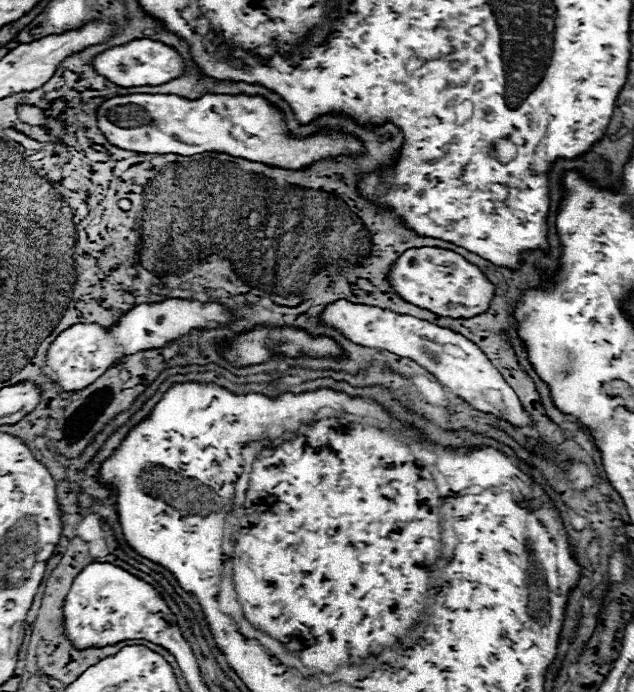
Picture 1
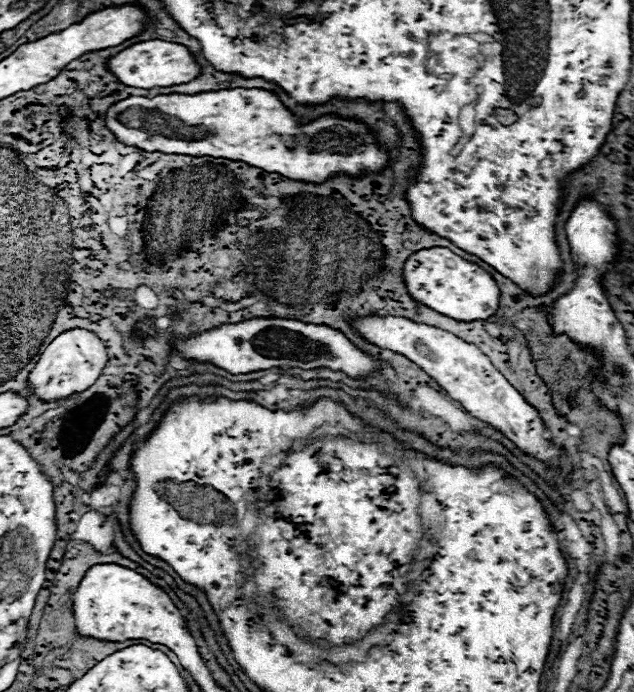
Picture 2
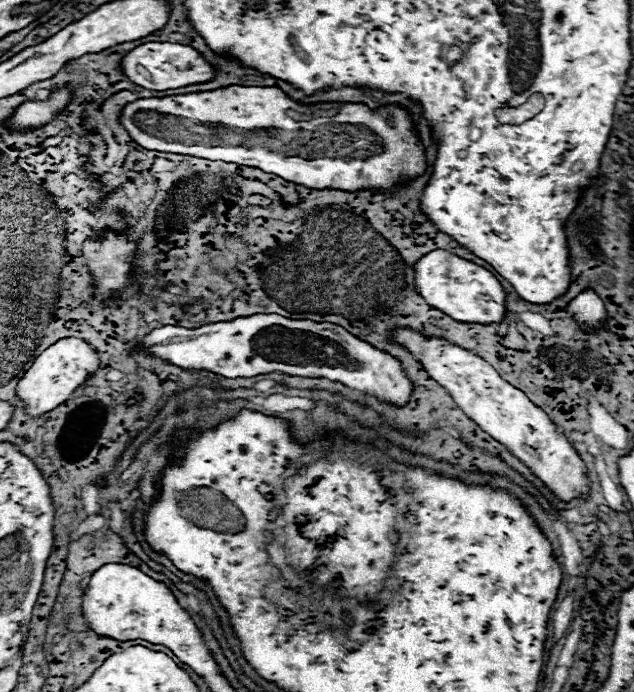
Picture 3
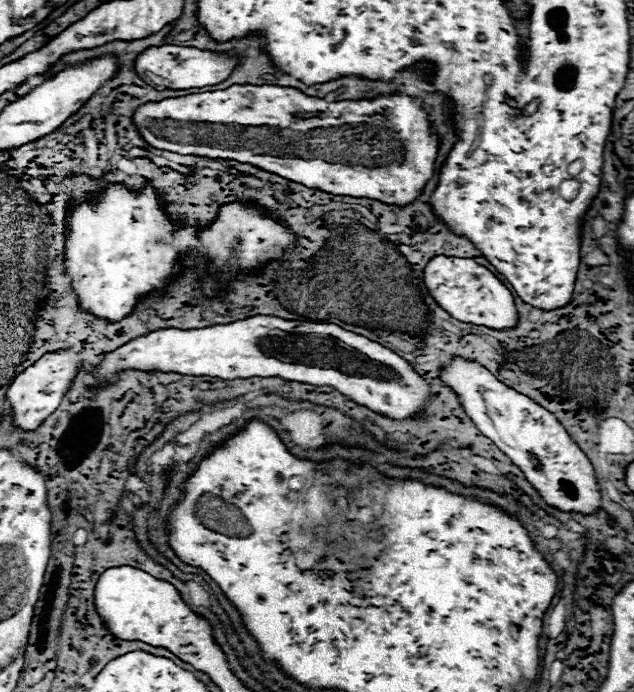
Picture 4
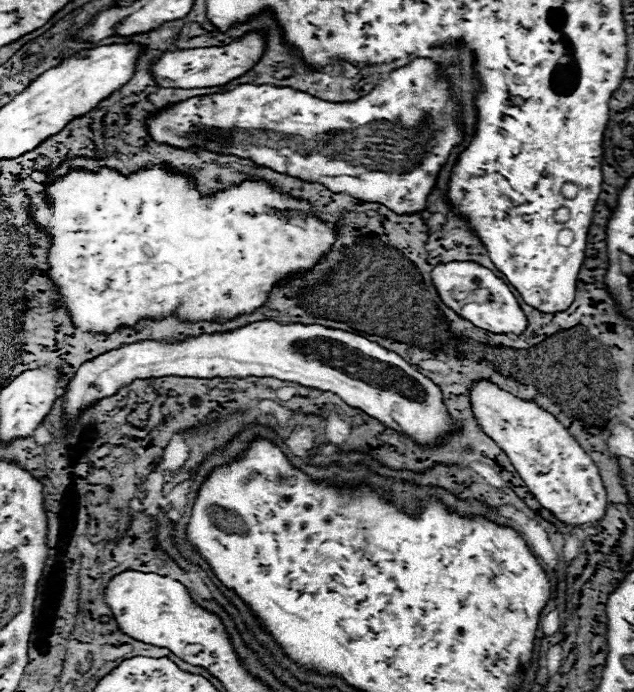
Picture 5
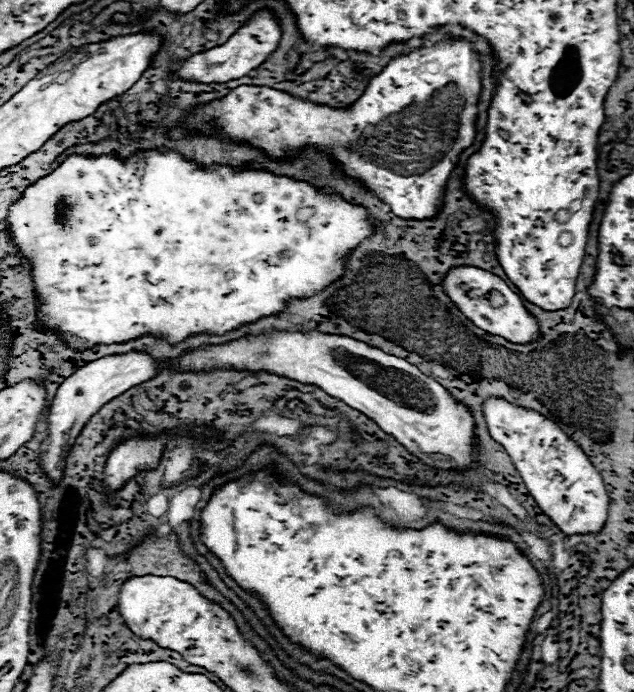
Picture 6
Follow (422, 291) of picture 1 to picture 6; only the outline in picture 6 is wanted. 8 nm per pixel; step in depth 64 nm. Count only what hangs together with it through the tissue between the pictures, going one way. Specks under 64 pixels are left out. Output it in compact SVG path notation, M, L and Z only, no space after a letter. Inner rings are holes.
M474 266L454 268L444 278L444 290L458 306L458 310L484 332L504 336L508 342L514 342L514 344L528 344L542 336L538 320L524 308L522 298L516 292L512 292L508 284L492 272L486 272Z

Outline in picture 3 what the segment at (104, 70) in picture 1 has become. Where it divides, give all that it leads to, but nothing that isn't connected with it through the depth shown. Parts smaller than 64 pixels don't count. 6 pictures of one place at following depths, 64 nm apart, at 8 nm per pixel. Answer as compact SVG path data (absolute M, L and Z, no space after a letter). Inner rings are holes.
M148 42L124 56L122 62L124 74L136 82L142 88L148 90L170 90L170 88L182 88L192 84L202 84L216 78L216 68L204 60L204 56L186 44L172 44L172 42Z

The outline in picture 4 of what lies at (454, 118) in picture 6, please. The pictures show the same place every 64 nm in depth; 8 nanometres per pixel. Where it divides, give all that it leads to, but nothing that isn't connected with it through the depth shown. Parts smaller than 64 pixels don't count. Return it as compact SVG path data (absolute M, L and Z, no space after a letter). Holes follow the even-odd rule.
M234 84L218 92L144 104L136 110L134 124L144 140L160 150L248 162L260 170L300 182L308 188L318 188L338 196L368 196L370 200L380 200L400 208L412 204L422 194L426 182L434 174L440 150L440 134L432 128L428 110L420 100L408 94L384 94L374 100L328 102L286 86Z

